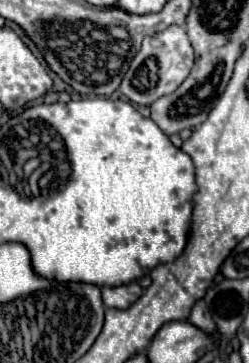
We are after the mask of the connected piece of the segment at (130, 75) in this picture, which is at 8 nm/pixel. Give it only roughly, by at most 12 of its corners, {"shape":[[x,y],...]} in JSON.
{"shape":[[183,26],[147,36],[119,92],[151,106],[193,68]]}

